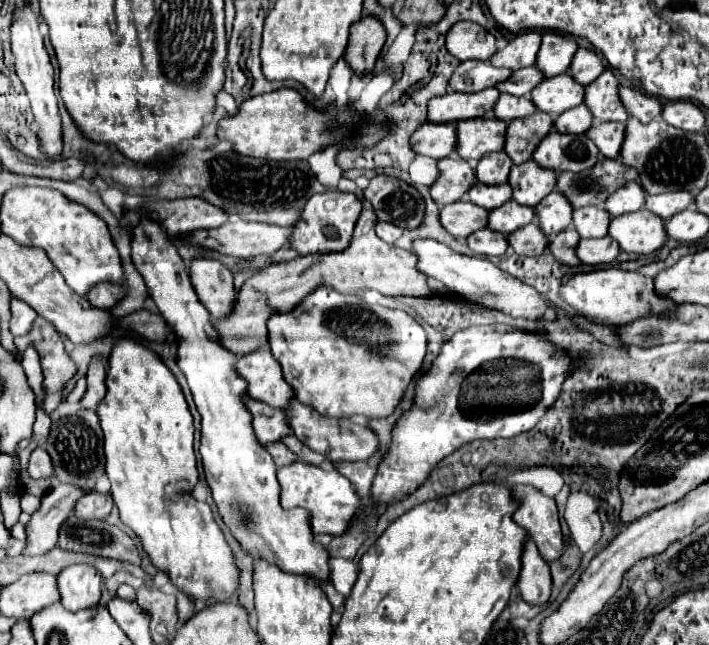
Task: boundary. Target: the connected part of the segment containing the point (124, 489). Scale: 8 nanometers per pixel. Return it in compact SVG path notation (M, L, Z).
M132 338L118 340L108 358L106 372L108 392L98 406L98 416L104 430L106 474L112 484L112 498L118 506L120 520L140 538L152 566L156 566L160 572L166 572L170 582L194 602L236 602L240 570L234 562L232 548L216 524L210 506L206 502L198 502L192 496L192 490L198 484L194 426L180 384L156 352Z

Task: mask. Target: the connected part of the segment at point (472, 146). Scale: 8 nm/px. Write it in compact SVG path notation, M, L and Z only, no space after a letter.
M470 118L456 122L456 154L464 160L480 160L484 154L504 148L506 122L496 118Z

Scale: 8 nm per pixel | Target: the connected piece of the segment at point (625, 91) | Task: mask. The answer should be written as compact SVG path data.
M620 86L618 92L620 92L620 100L622 100L626 112L630 116L638 118L640 122L650 122L652 118L662 114L662 104L656 98L644 94L640 90L634 90L634 88L626 88L626 86Z

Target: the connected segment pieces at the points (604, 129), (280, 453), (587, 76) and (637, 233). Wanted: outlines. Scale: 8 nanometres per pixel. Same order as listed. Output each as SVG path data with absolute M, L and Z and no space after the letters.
M594 122L592 128L588 128L586 136L596 144L600 156L604 158L616 158L616 154L620 152L620 142L624 142L624 124L622 122Z
M270 442L270 444L264 444L264 448L270 452L276 466L288 466L288 464L296 462L296 456L282 442Z
M580 48L574 58L572 58L572 66L570 66L570 74L572 78L582 84L588 86L590 82L594 82L600 74L604 72L604 62L600 60L600 56L588 48Z
M636 210L610 220L608 236L618 242L620 250L630 254L654 254L668 240L664 234L664 220L648 210Z

